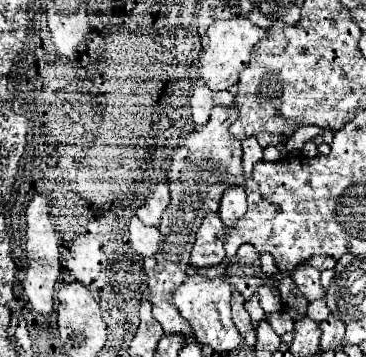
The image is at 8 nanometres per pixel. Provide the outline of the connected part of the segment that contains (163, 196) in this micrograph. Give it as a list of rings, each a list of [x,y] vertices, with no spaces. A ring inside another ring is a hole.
[[[154,185],[154,193],[150,193],[150,197],[142,201],[142,205],[138,205],[138,219],[144,225],[154,225],[154,227],[160,225],[162,213],[170,205],[170,201],[172,201],[170,185]]]

